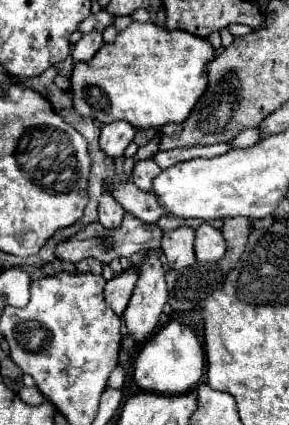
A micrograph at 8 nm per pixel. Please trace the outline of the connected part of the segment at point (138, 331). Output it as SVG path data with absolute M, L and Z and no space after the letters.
M151 251L145 265L139 269L139 281L123 313L127 331L133 335L135 345L145 343L145 339L149 339L155 333L165 303L167 303L165 271L161 267L159 255Z

